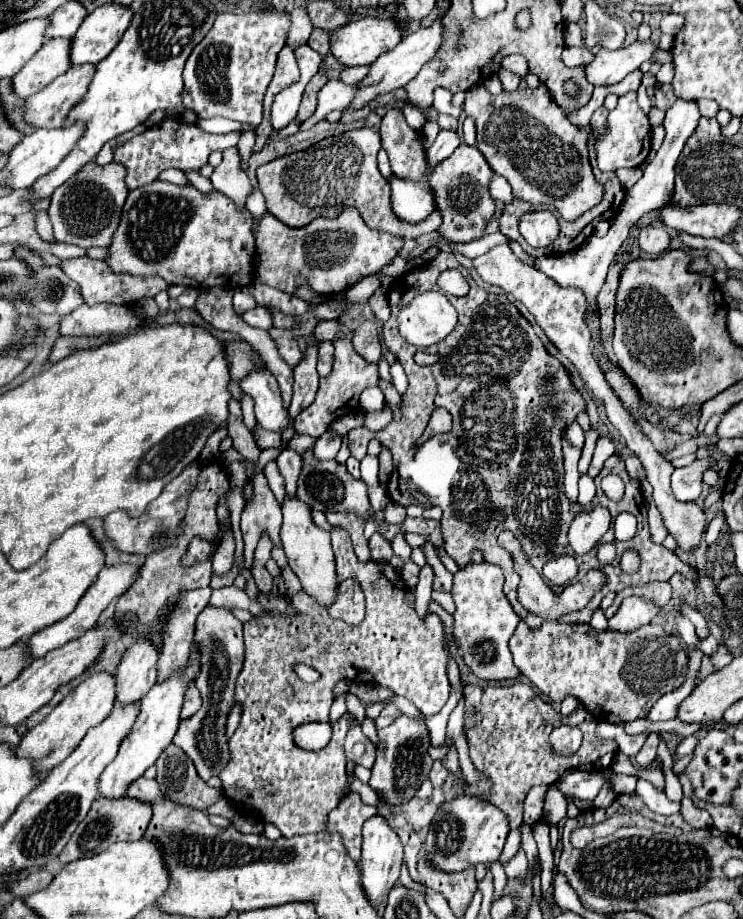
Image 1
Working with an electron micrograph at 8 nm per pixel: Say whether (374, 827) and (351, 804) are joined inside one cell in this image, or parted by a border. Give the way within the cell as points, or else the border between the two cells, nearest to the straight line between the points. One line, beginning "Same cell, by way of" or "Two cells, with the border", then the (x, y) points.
Two cells, with the border (359, 864), (361, 861), (362, 854), (362, 827), (369, 818), (372, 818), (373, 816), (376, 816), (379, 813)

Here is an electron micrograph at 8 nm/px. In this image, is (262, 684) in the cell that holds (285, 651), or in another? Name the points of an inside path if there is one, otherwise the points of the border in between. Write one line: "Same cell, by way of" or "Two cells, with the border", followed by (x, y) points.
Same cell, by way of (275, 667)

